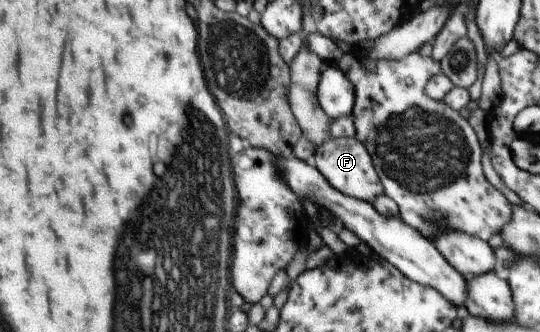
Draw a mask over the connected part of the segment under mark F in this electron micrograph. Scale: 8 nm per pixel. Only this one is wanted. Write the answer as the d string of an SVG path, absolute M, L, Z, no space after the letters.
M329 138L323 141L317 149L314 149L313 162L311 165L323 175L323 179L337 189L339 193L372 203L379 196L383 195L383 189L371 163L371 157L367 153L367 149L357 138Z

